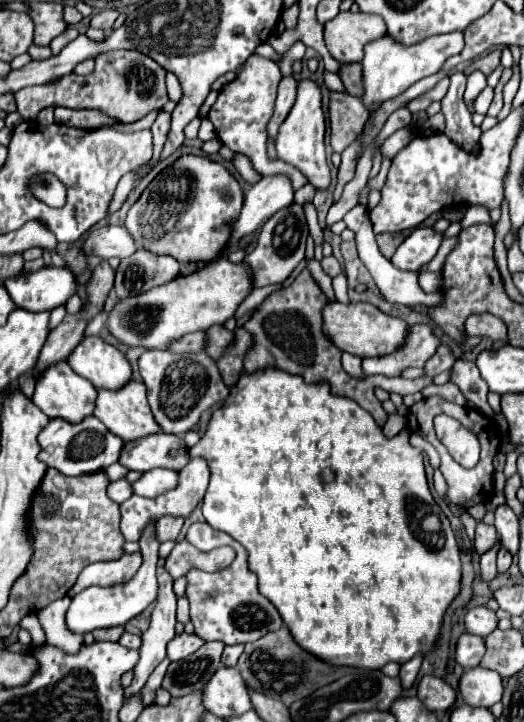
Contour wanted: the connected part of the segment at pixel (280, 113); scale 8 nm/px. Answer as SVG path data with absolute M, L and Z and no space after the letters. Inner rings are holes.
M287 76L279 82L279 90L277 90L277 100L275 100L275 112L267 124L267 134L271 140L275 140L277 130L281 126L281 122L287 118L291 106L295 104L295 92L297 92L297 80L293 76Z

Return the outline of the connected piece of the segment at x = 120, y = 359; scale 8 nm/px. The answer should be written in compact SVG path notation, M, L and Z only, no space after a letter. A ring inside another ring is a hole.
M85 336L67 356L67 364L95 388L117 390L131 380L131 366L123 352L99 336Z

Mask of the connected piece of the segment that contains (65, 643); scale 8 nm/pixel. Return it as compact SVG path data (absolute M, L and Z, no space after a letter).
M69 596L59 598L51 604L47 604L43 610L37 612L37 618L47 634L47 644L59 646L69 654L79 652L79 648L83 646L83 636L71 632L65 624L65 612L69 608Z

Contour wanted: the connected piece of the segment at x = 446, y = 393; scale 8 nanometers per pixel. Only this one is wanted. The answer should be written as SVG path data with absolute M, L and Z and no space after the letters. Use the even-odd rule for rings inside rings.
M449 382L443 385L429 385L421 391L423 397L429 397L433 395L443 396L446 400L455 402L461 406L466 406L467 399L463 396L462 392L455 386L455 384Z

